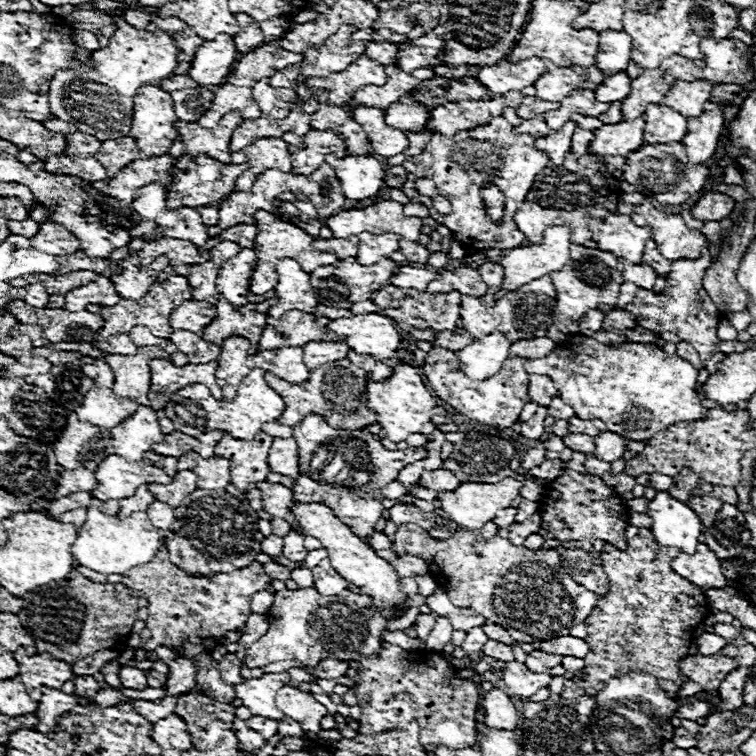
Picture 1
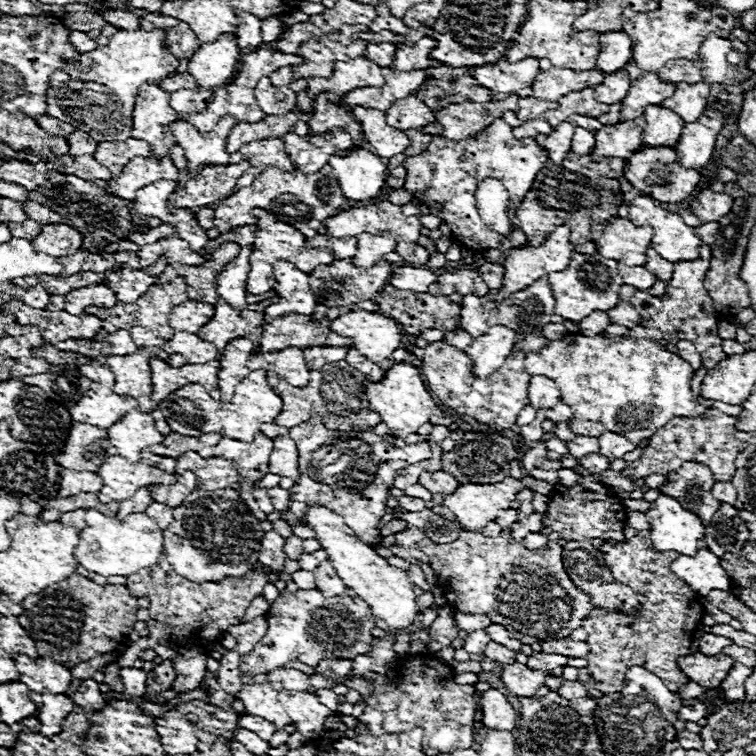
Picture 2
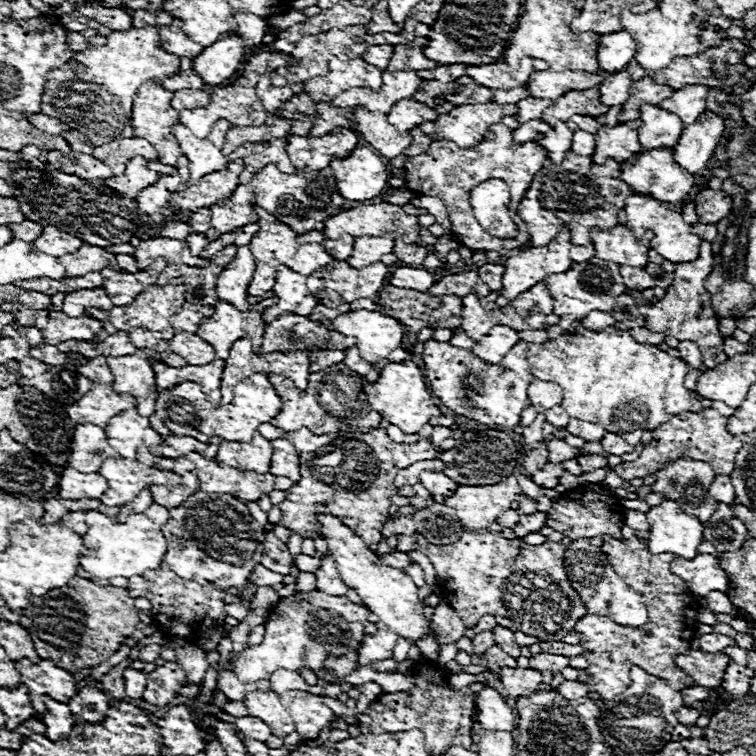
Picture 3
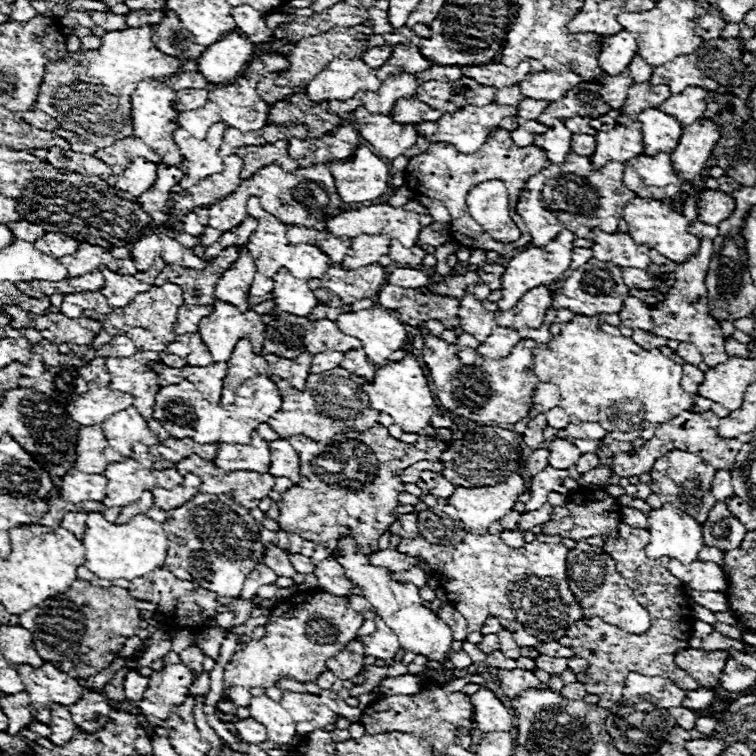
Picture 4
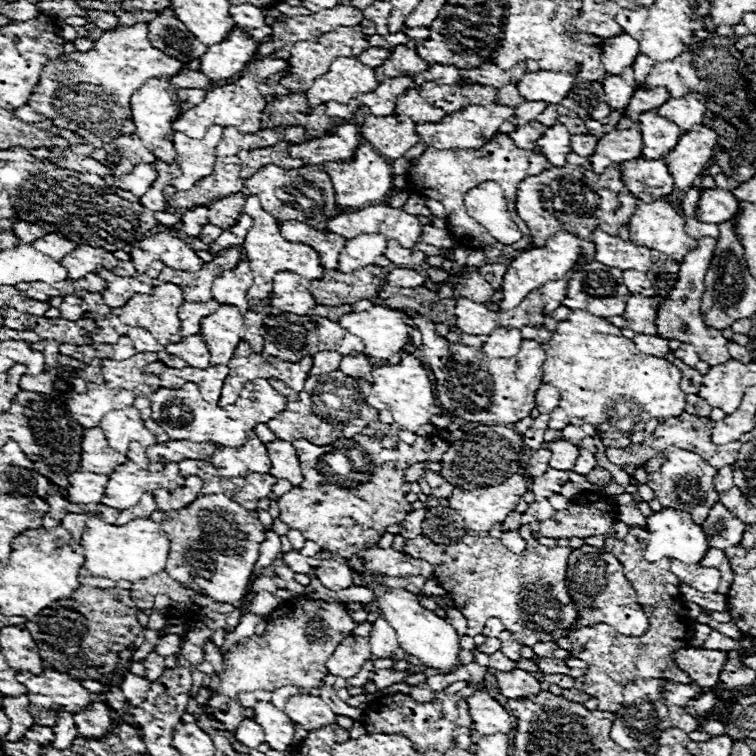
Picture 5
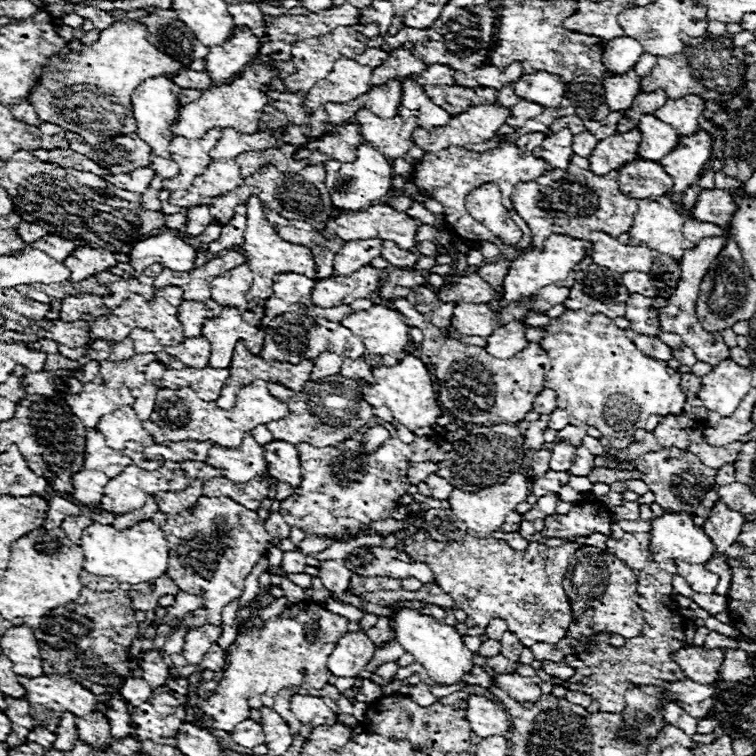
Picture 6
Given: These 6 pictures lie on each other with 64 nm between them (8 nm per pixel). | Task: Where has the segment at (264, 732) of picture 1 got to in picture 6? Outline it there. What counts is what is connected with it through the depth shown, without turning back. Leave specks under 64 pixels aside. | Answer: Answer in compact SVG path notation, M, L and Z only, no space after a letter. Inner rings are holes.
M244 720L240 722L232 732L232 740L244 748L254 748L254 746L260 746L264 744L264 734L262 734L262 728L258 722L254 720Z

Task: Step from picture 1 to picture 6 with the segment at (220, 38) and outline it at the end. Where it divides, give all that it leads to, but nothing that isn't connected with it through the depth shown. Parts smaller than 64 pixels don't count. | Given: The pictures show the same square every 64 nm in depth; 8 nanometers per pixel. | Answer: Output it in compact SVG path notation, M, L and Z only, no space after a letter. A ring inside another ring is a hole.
M236 28L230 40L224 46L210 48L206 60L206 72L214 82L222 82L232 78L252 62L258 54L260 40L250 32L250 28Z

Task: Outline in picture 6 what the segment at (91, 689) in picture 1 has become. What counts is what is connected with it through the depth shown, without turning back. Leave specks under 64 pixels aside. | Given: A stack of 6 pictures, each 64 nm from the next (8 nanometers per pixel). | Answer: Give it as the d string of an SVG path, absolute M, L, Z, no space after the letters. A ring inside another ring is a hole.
M94 710L86 718L76 718L76 728L78 728L78 738L84 744L90 744L92 748L98 748L98 750L110 748L112 744L110 724L100 710Z

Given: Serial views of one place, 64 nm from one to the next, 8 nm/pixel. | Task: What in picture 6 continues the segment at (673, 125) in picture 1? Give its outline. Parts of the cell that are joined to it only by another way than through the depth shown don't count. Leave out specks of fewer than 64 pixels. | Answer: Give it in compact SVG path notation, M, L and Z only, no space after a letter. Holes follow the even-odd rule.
M644 114L640 118L638 130L642 132L642 144L638 146L638 156L642 160L658 162L668 152L672 152L678 144L678 134L670 124L664 124L652 114Z

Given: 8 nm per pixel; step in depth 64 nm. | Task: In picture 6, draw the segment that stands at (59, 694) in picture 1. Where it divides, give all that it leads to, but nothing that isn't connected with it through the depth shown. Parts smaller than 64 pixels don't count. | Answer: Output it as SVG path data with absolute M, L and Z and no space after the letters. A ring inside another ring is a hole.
M68 712L62 714L62 720L60 720L60 726L56 730L56 742L54 742L54 748L62 748L62 752L68 752L70 748L74 748L74 742L78 740L78 734L76 734L76 722L74 722L74 716L70 716Z

